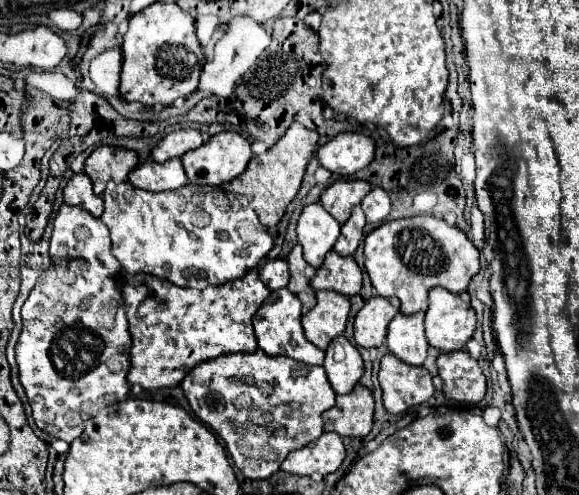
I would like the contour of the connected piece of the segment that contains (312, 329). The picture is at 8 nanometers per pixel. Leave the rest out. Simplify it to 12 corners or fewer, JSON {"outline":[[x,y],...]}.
{"outline":[[317,292],[303,316],[307,340],[325,350],[343,334],[351,304],[345,294]]}

